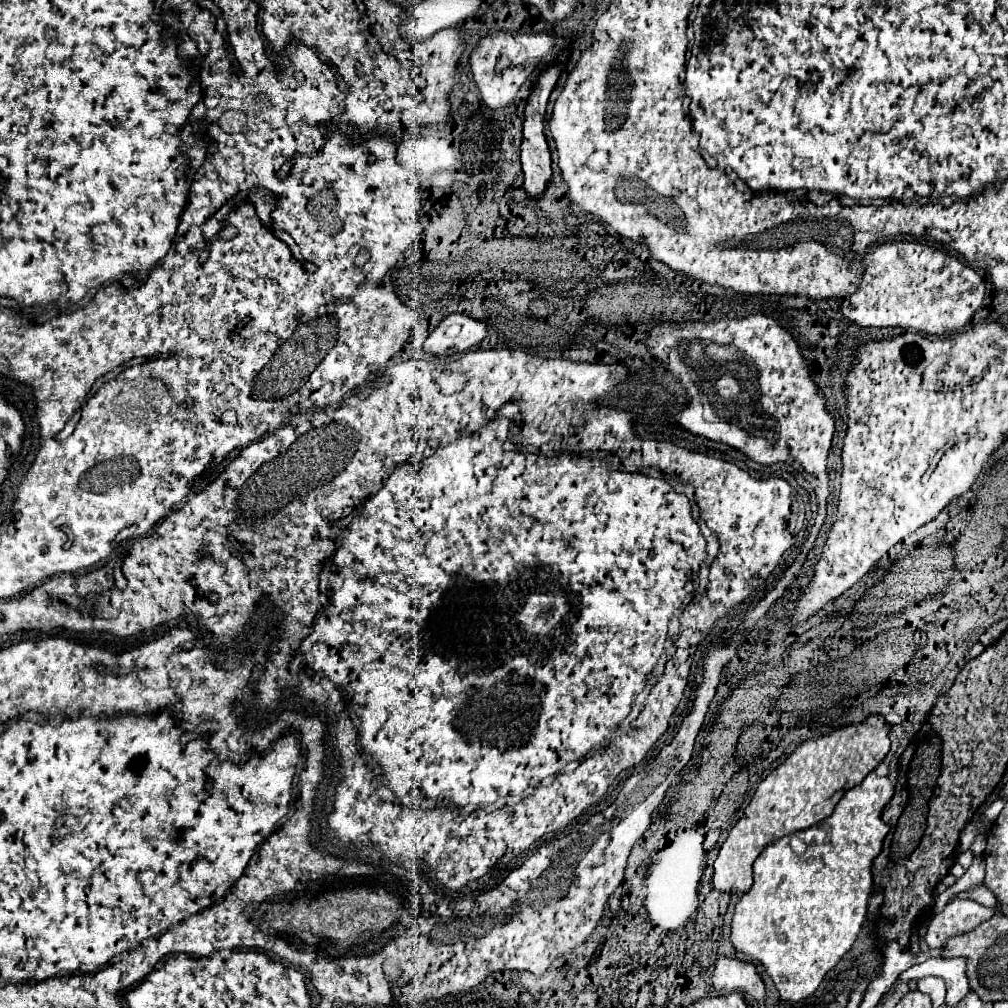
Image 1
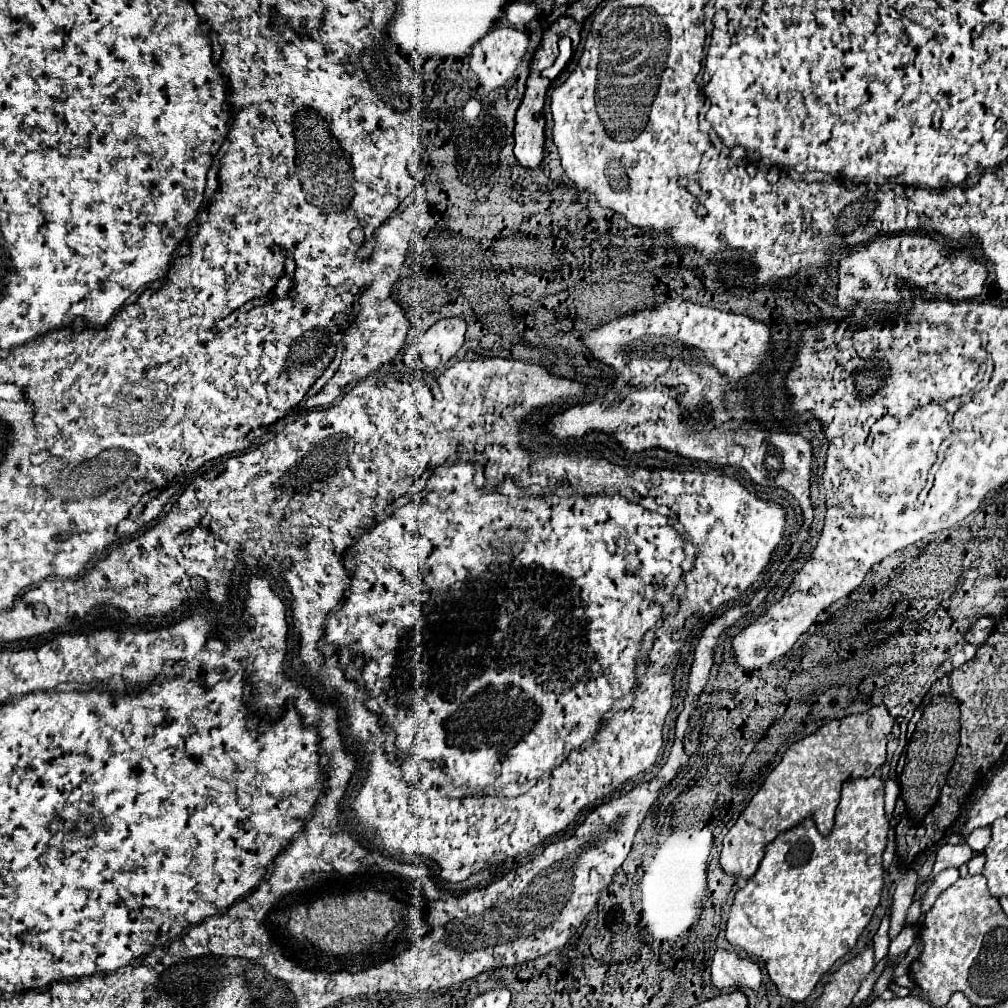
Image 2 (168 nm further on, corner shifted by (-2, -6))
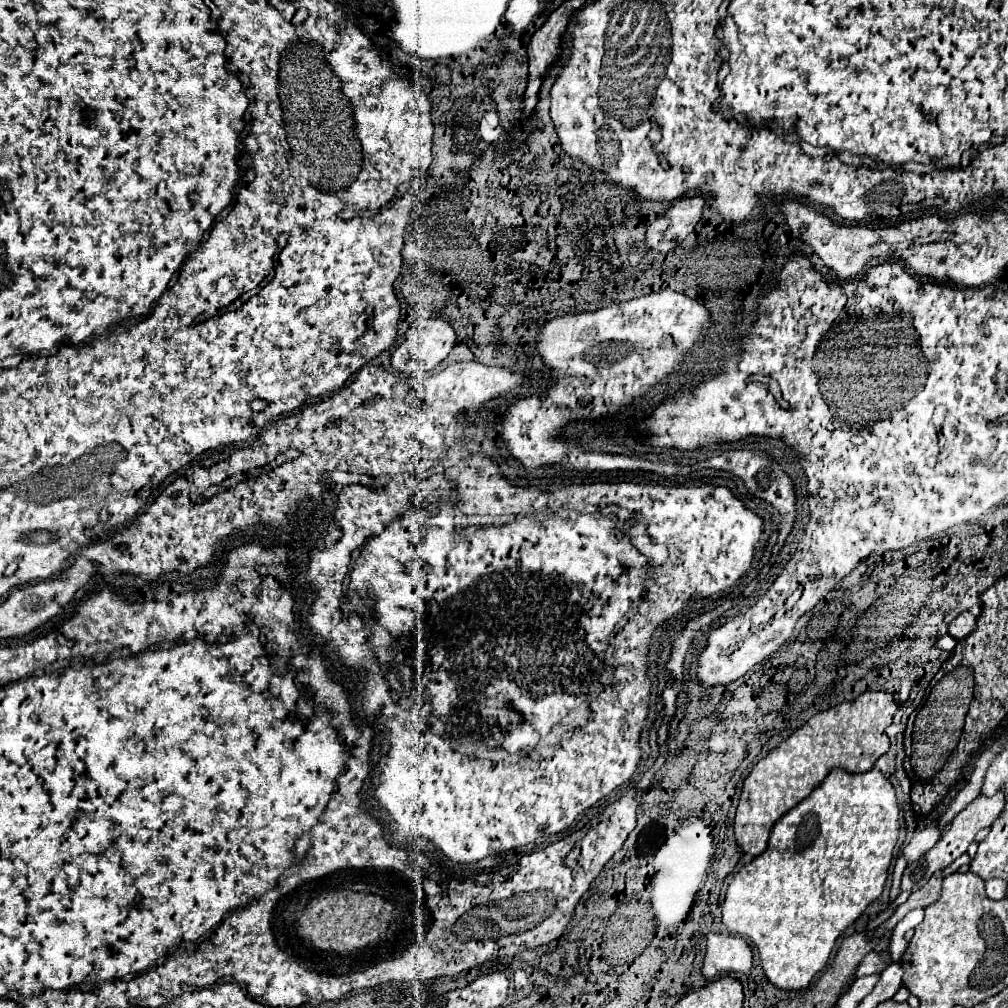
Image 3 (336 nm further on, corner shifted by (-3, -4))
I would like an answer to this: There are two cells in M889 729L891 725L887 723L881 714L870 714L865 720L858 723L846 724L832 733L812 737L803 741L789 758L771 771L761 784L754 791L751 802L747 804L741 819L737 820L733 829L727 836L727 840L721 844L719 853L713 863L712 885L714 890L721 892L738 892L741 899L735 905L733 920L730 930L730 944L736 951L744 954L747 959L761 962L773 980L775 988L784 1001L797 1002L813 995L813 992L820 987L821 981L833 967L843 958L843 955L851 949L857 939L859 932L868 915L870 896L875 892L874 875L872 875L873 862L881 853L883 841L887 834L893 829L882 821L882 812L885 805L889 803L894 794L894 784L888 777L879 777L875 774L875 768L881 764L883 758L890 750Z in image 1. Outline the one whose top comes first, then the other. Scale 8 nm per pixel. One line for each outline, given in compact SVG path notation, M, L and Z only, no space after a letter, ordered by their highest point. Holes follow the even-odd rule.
M870 714L867 719L861 720L861 722L846 724L839 729L835 729L832 733L812 737L799 744L793 753L789 754L788 759L785 759L761 781L761 784L754 791L751 802L747 804L743 816L737 820L727 836L727 840L721 844L713 863L712 885L714 890L746 893L754 880L753 863L760 853L767 848L770 841L781 839L781 837L794 834L796 831L808 829L808 827L828 819L845 791L849 791L850 787L855 787L855 785L861 783L868 773L874 772L875 768L881 764L883 758L889 753L889 729L891 729L891 725L887 723L883 715Z
M875 772L868 773L861 783L855 785L855 787L850 787L849 791L845 791L843 797L841 797L841 800L837 803L835 810L828 819L824 819L817 823L817 825L808 827L808 829L796 831L794 834L786 835L785 837L781 837L781 839L775 839L775 841L770 841L767 848L765 848L759 857L757 857L757 860L754 861L752 868L754 874L753 884L751 884L749 891L741 894L741 899L739 899L735 905L730 930L730 944L732 944L732 947L736 949L736 951L744 954L747 959L751 959L751 961L755 961L755 963L761 962L763 964L769 977L773 980L775 988L777 988L778 993L780 993L784 1001L797 1002L813 995L813 992L820 987L820 983L825 978L825 975L827 975L827 972L837 966L837 963L843 958L843 955L851 949L859 932L861 932L868 915L870 896L872 896L876 889L874 886L874 875L872 875L873 862L882 851L882 845L886 835L893 831L888 824L882 821L883 809L892 799L893 794L894 784L892 784L892 781L890 781L888 777L879 777Z

